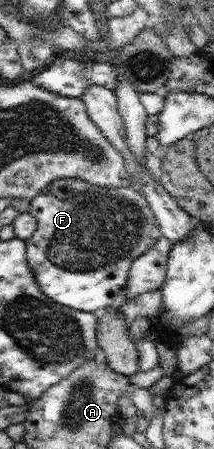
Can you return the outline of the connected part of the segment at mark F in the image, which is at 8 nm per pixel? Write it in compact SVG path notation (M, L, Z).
M92 185L86 193L71 200L40 194L30 201L29 213L37 220L37 229L25 240L25 244L28 264L33 270L37 287L58 304L95 314L126 300L131 264L162 236L145 197L132 185L119 190L118 187Z

